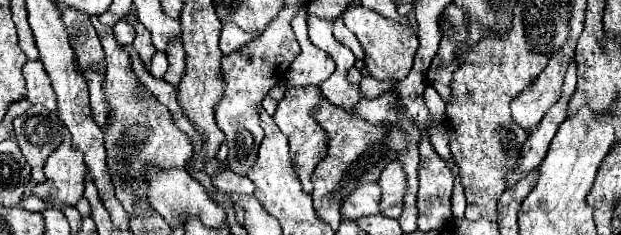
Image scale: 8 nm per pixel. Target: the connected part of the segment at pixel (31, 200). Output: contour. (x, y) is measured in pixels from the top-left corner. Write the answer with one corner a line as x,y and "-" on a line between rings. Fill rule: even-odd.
28,194
24,200
22,200
22,204
20,204
22,208
26,208
26,210
30,210
30,212
44,212
46,208
52,208
54,204
50,204
50,202
44,202
44,200
40,200
38,196
34,196
34,194

